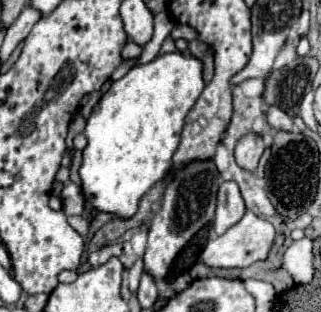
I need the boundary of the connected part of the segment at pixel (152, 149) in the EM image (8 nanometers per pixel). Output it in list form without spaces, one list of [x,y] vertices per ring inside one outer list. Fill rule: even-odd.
[[[180,52],[158,56],[112,82],[84,128],[88,144],[82,150],[80,180],[88,222],[94,218],[92,210],[108,212],[112,218],[122,220],[138,212],[142,196],[168,174],[186,114],[204,87],[202,62]]]

